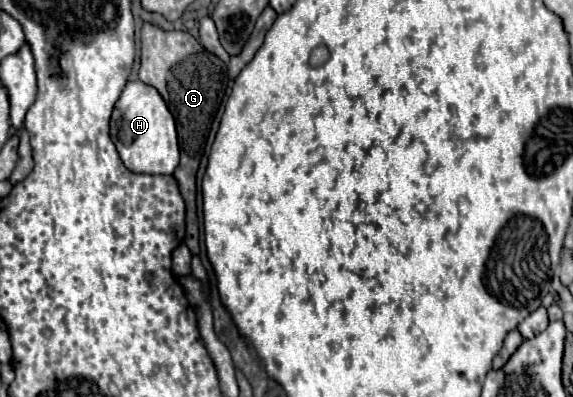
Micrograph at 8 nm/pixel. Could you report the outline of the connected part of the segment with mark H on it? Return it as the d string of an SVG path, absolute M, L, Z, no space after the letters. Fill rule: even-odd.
M127 82L111 116L111 140L131 172L173 174L179 164L179 142L175 120L161 94L143 82Z

